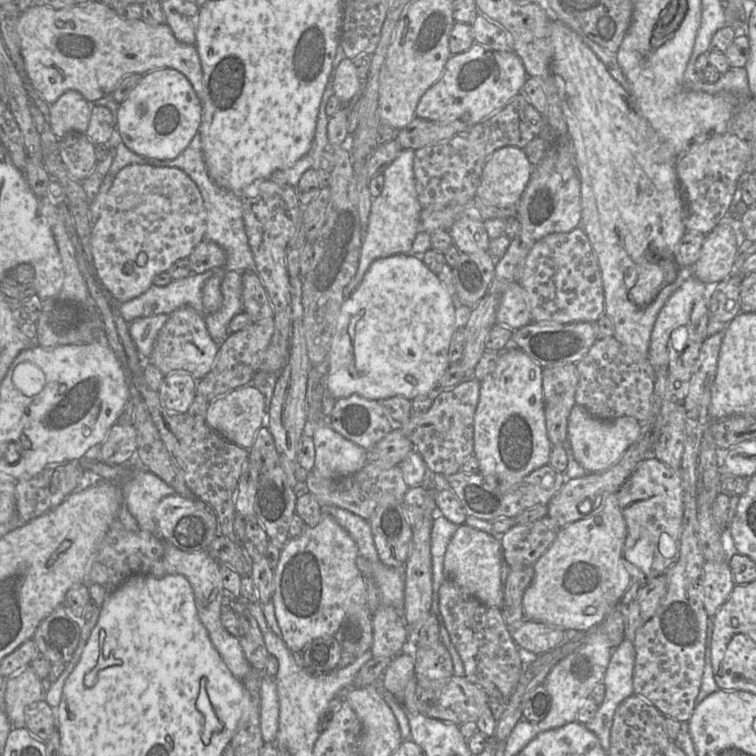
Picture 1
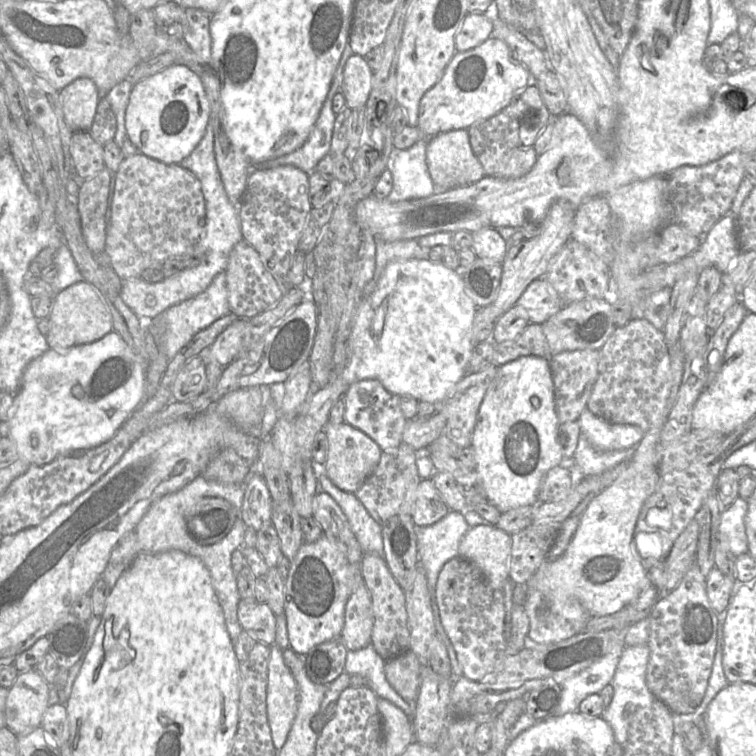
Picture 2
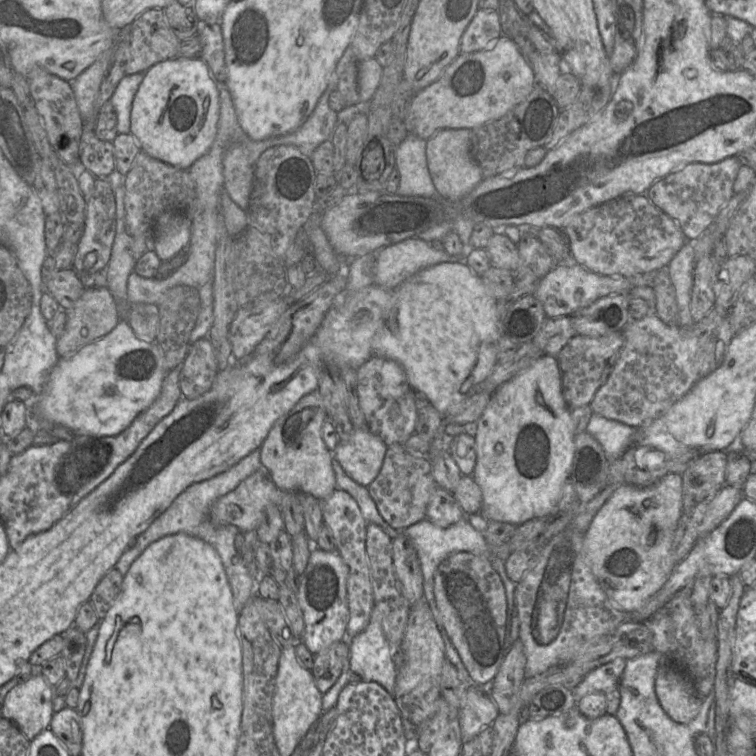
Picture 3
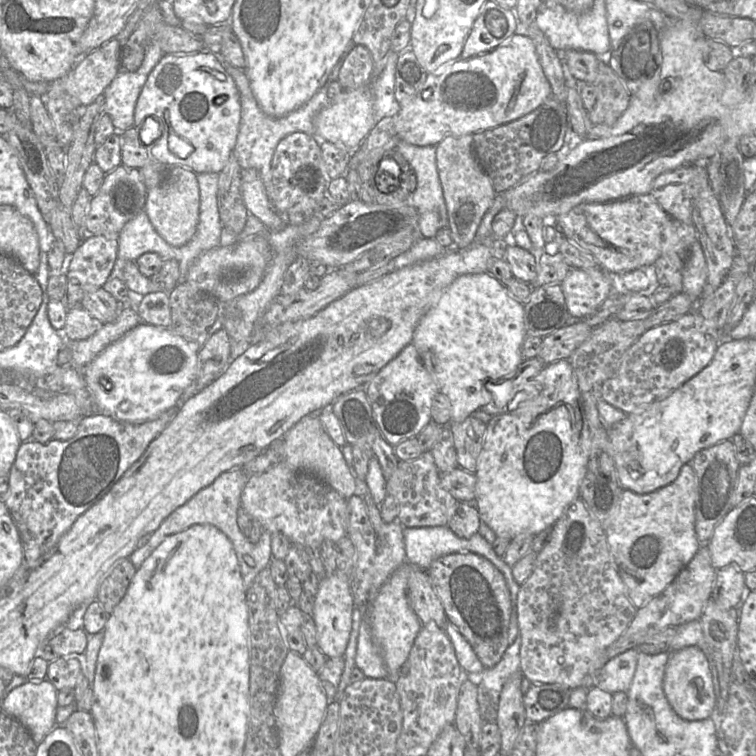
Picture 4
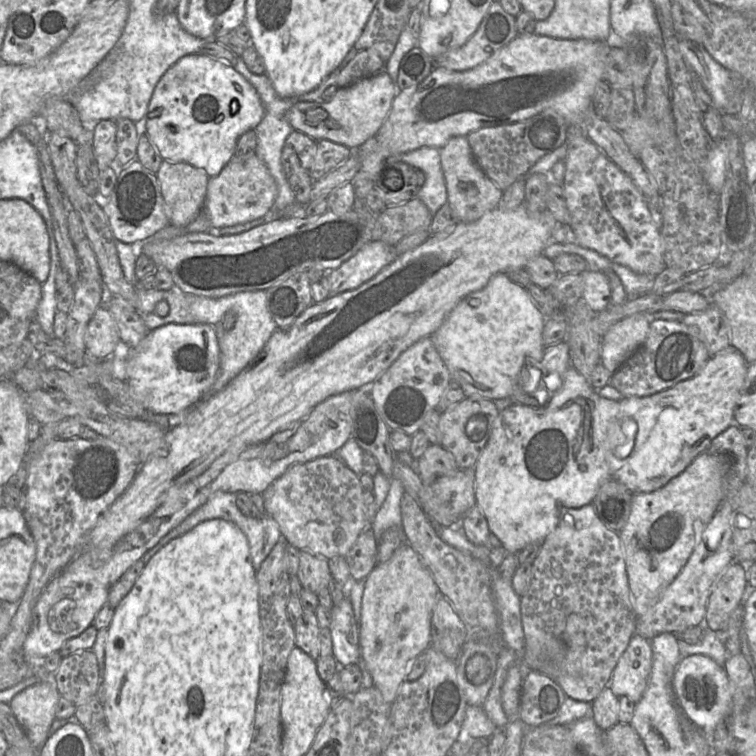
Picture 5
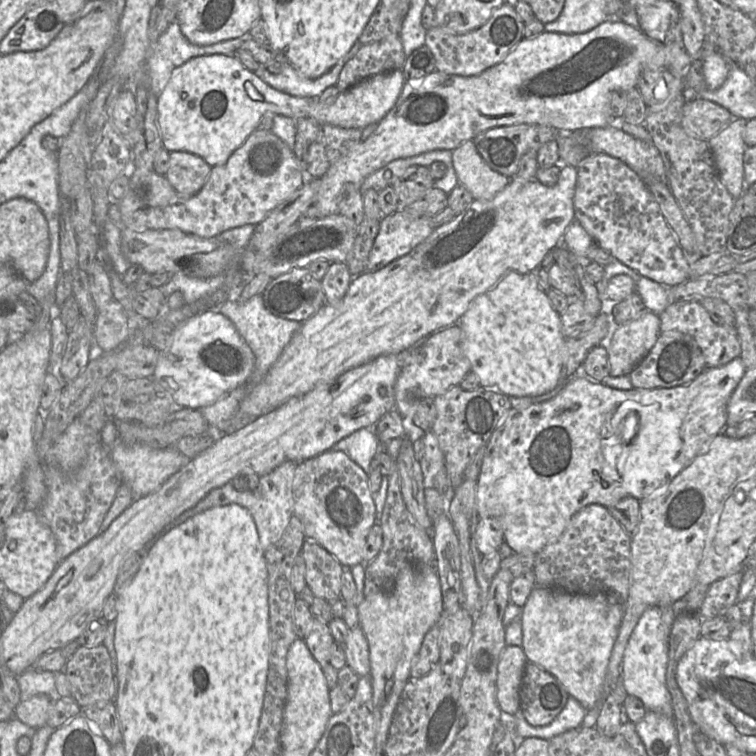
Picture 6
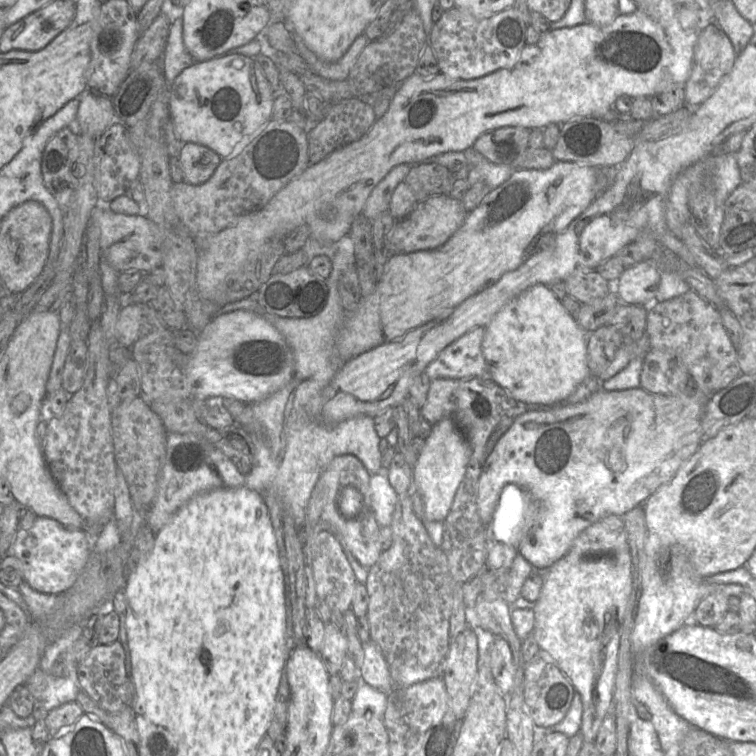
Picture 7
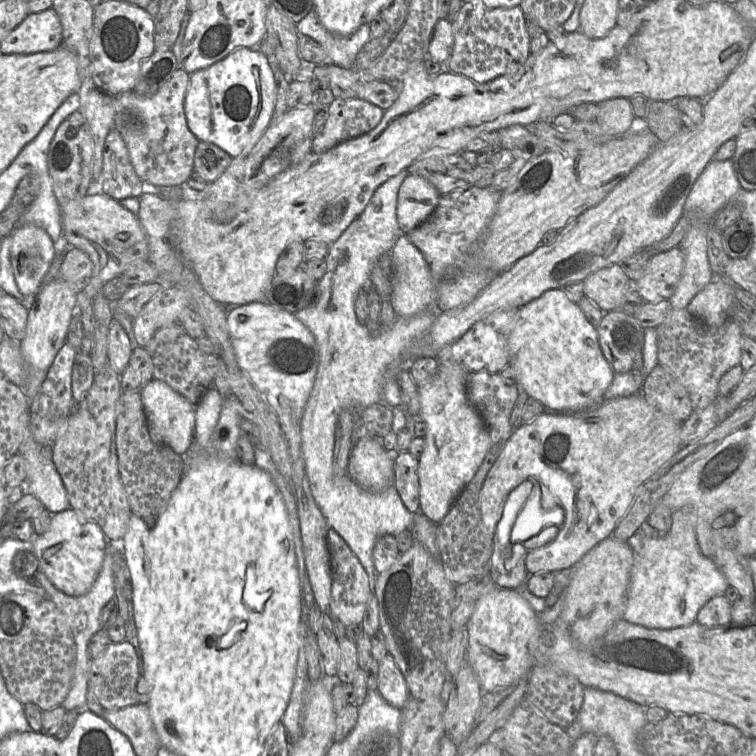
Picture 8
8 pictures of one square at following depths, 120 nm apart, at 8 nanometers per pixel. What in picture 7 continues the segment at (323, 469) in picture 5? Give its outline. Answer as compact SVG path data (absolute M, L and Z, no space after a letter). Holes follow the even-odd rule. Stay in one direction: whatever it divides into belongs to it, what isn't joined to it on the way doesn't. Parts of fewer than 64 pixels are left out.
M345 454L335 456L317 481L323 482L327 488L327 500L320 520L335 531L344 549L349 550L366 568L371 567L382 553L379 542L380 526L371 509L370 476L371 473L356 456Z

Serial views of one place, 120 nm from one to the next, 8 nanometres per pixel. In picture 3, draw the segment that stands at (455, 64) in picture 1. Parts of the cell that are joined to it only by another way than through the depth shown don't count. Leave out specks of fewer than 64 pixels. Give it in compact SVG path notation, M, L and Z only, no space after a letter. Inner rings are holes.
M501 36L487 48L460 53L432 84L415 94L404 120L409 134L428 140L443 129L474 129L508 113L522 102L536 85L525 55L508 36Z

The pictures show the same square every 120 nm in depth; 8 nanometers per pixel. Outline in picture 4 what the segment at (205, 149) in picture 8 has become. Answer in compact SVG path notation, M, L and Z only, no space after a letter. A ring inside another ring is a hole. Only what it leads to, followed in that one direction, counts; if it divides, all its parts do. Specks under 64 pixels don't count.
M166 166L161 183L147 190L144 207L153 228L171 246L181 247L196 232L199 221L200 192L197 174L184 166Z

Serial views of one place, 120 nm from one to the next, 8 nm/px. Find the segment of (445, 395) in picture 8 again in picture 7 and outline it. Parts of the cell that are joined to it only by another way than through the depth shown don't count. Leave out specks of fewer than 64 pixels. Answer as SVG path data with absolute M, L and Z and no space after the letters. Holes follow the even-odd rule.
M443 419L432 426L413 470L414 488L421 495L425 516L429 521L444 521L447 517L470 456L470 445L451 419Z

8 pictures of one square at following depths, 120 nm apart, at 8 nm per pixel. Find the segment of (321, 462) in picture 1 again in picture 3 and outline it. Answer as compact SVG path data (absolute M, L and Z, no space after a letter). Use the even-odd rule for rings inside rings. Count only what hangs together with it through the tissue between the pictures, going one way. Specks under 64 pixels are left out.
M354 427L346 440L341 440L333 453L345 473L360 485L368 486L377 477L383 464L388 446L370 430Z

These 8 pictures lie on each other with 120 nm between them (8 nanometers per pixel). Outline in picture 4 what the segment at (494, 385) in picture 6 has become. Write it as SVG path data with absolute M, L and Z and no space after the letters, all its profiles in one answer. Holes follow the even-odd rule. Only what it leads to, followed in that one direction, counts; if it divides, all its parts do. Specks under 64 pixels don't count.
M480 272L460 275L446 288L437 304L418 323L411 343L439 392L449 398L452 405L450 421L461 422L491 401L488 383L509 376L523 361L521 347L525 336L523 303L512 297L501 281L487 272Z

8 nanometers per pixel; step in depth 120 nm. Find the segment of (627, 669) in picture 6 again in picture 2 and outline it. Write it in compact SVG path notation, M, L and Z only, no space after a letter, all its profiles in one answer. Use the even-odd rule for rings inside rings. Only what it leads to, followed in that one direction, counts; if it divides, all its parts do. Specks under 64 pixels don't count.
M623 647L614 649L579 674L566 680L561 685L561 700L553 717L577 711L583 699L591 694L599 694L606 685L611 684L622 650Z

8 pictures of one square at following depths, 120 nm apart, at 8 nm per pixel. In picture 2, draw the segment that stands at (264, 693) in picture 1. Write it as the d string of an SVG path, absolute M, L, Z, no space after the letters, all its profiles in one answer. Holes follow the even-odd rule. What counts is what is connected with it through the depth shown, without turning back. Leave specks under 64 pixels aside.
M271 648L268 663L266 712L275 749L280 750L287 740L298 704L298 686L285 665L282 650Z

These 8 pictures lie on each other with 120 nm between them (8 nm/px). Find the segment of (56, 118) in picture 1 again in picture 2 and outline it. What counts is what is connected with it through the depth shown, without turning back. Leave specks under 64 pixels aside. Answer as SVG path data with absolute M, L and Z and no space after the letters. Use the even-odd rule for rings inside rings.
M80 77L60 91L60 101L66 125L74 132L89 131L100 99L90 78Z

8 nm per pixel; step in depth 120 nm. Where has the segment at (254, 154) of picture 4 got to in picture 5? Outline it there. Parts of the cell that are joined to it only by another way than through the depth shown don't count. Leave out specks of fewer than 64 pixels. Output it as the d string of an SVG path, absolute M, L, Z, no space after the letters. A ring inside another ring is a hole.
M352 48L346 55L346 57L343 59L343 61L340 63L340 65L332 72L330 75L328 75L322 82L319 84L316 88L313 90L297 95L294 97L282 97L277 94L275 91L271 80L266 74L258 75L253 72L251 72L244 61L241 58L238 58L235 62L230 62L230 65L238 72L240 73L257 91L264 109L265 114L261 122L255 127L255 132L257 136L257 146L256 146L256 155L259 157L259 159L266 165L268 168L270 174L275 179L275 182L277 184L277 196L275 199L275 203L273 208L271 209L272 212L280 214L284 212L285 210L292 208L294 210L293 216L289 217L306 217L304 215L304 206L298 206L298 204L295 201L294 192L287 180L282 162L281 162L281 154L282 149L285 144L285 141L287 137L290 135L294 129L289 124L289 122L286 119L286 112L297 102L299 101L322 101L321 96L323 92L331 85L336 85L338 76L341 72L341 70L348 64L349 61L351 61L355 55L357 54L357 49Z

